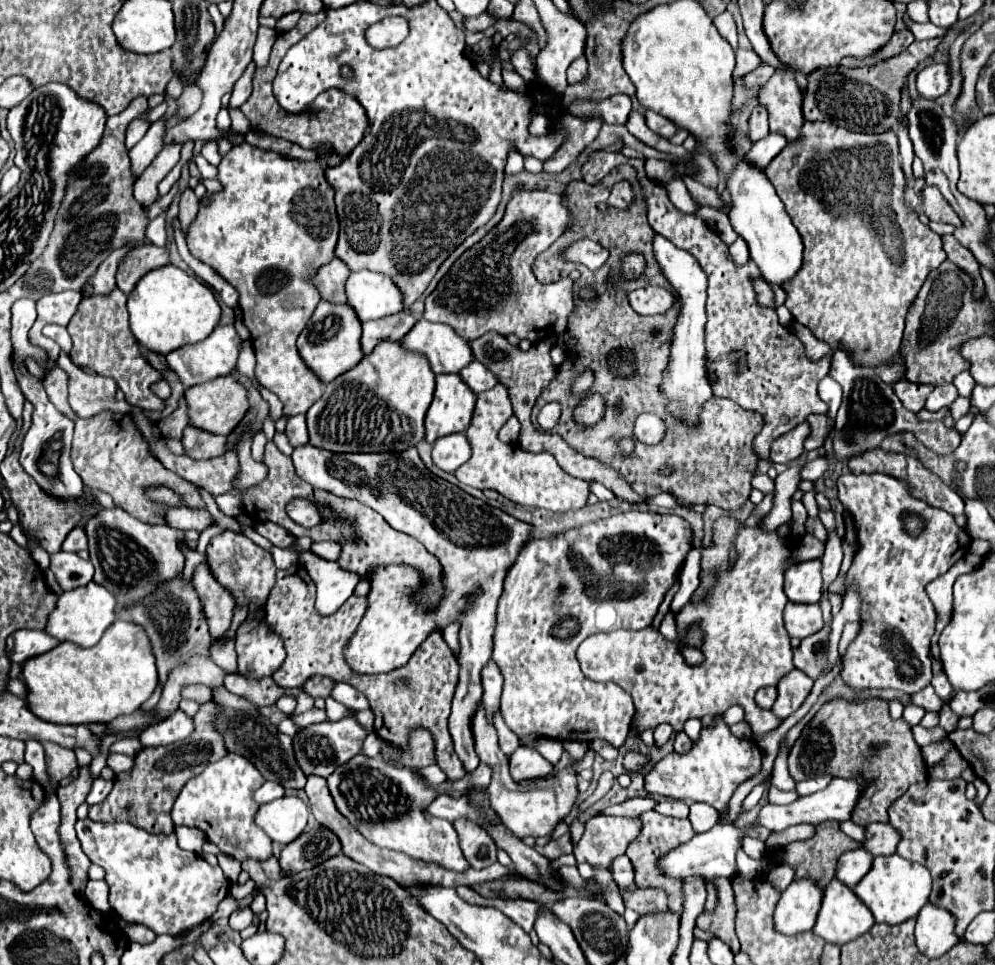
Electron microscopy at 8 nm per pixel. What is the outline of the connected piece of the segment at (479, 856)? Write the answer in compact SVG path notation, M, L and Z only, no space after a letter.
M456 819L454 827L460 837L460 847L464 851L466 861L474 869L484 869L496 863L496 845L492 837L470 819Z

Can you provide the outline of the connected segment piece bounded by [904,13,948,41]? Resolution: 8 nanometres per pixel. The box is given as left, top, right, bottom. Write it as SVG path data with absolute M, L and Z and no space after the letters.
M904 13L904 23L906 23L906 27L914 33L914 37L916 37L918 41L930 39L930 37L944 37L946 31L948 31L948 29L936 27L936 25L932 25L932 23L916 23L916 21L912 21L912 19L908 17L908 13Z

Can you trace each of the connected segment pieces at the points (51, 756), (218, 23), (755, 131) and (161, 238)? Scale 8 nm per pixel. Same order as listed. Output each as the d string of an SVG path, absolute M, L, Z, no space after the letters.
M42 743L44 753L46 753L46 763L48 763L48 773L52 775L52 783L46 783L44 789L48 793L54 793L58 789L58 781L68 777L76 767L76 755L72 749L58 747L58 743Z
M210 5L208 9L210 9L210 15L212 15L212 19L214 19L216 34L212 42L206 48L206 55L208 55L212 45L215 43L220 33L222 33L222 25L224 25L224 17L222 13L218 11L218 5Z
M754 107L750 117L748 117L748 125L750 125L750 133L748 133L748 139L752 143L756 143L758 139L766 137L768 135L768 113L764 107Z
M166 209L156 219L152 219L152 223L146 229L146 237L154 245L160 245L160 247L166 245Z

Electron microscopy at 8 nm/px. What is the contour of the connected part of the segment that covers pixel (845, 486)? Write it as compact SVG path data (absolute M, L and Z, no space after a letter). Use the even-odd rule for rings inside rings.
M844 473L838 479L838 497L842 505L852 513L858 531L858 553L848 571L848 583L858 581L858 591L862 597L860 611L860 633L848 647L844 655L842 679L852 689L896 689L904 695L914 695L930 685L930 641L936 625L936 611L926 595L924 587L946 573L952 563L962 559L970 549L970 535L966 529L958 527L954 517L938 507L928 507L914 495L910 495L904 481L882 473ZM908 511L926 519L926 529L920 539L912 539L902 529L900 515Z

